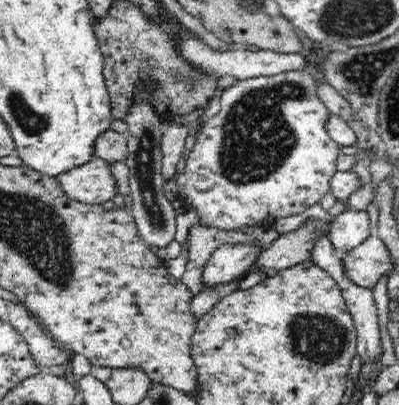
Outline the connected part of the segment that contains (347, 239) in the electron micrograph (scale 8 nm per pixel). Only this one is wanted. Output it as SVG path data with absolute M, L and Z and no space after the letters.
M346 209L333 217L331 229L327 234L332 246L345 253L367 239L370 236L370 231L371 221L367 211Z

